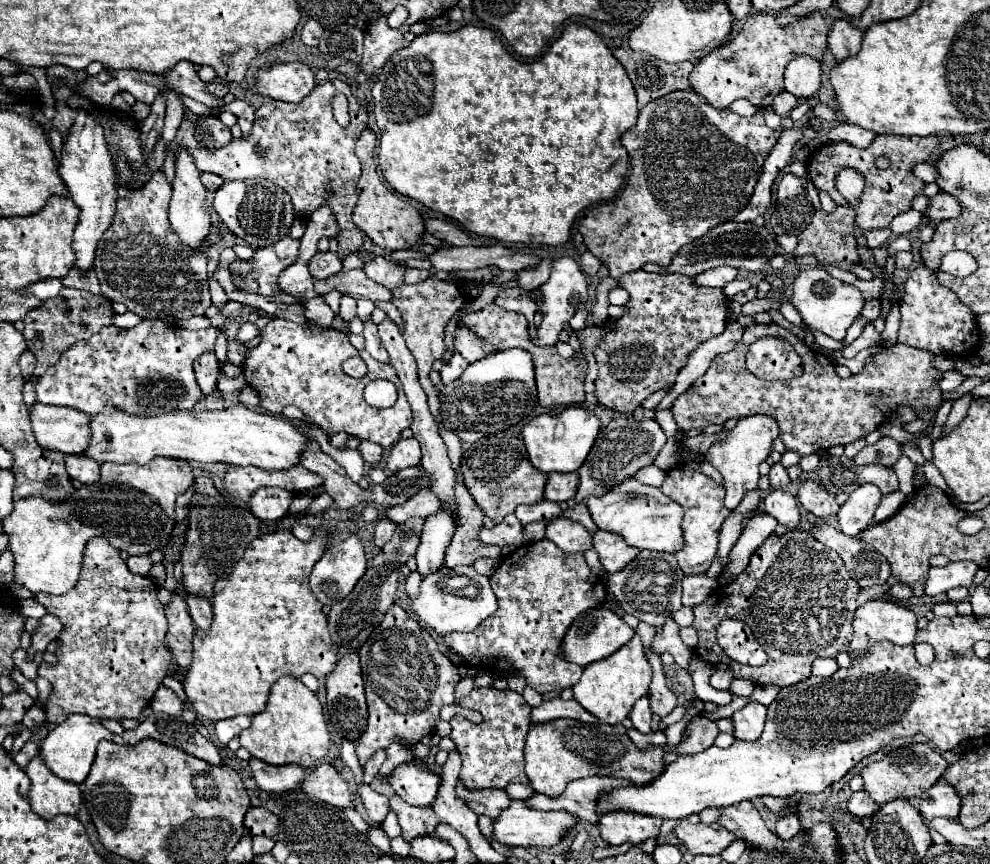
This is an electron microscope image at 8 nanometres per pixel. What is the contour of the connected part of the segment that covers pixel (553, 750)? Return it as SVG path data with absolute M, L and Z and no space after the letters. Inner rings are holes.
M556 719L554 723L540 723L540 727L530 727L524 747L524 771L530 779L530 787L536 793L556 797L570 781L590 775L606 775L630 779L634 783L648 783L648 779L654 779L660 769L664 769L662 755L662 747L656 747L652 751L640 751L624 731L618 731L612 725L588 725L572 719Z

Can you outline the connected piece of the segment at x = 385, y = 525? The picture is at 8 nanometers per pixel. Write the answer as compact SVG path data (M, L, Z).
M382 515L380 521L378 521L378 525L376 525L376 531L374 531L374 545L382 549L382 547L392 539L394 529L396 529L396 525Z

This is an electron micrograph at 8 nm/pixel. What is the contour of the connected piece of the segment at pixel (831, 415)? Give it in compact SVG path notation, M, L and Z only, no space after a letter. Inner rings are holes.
M754 323L744 329L740 343L732 351L712 359L700 381L674 401L672 413L678 429L682 431L704 429L712 423L722 425L728 419L740 419L756 413L768 415L776 419L786 451L796 451L804 457L834 445L844 447L866 437L890 419L898 407L908 405L914 411L938 411L944 403L944 393L938 387L942 371L932 365L934 359L936 355L930 351L896 343L892 347L880 347L880 351L872 355L858 375L840 379L834 371L834 363L826 355L812 351L794 333L776 323ZM764 335L784 337L798 349L798 355L804 361L802 377L792 381L764 381L746 369L746 351L750 343Z

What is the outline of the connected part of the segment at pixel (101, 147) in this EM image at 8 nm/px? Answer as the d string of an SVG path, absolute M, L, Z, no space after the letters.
M80 111L68 139L64 141L62 159L60 159L60 177L64 179L74 203L82 211L74 231L72 249L76 253L76 267L82 273L88 273L94 263L96 245L104 235L104 231L112 225L112 217L116 213L116 199L118 199L116 181L114 181L114 163L112 157L108 157L104 131L88 111Z

